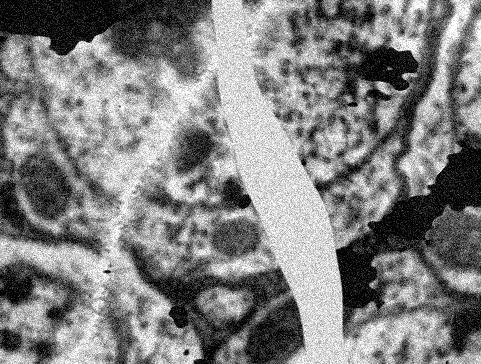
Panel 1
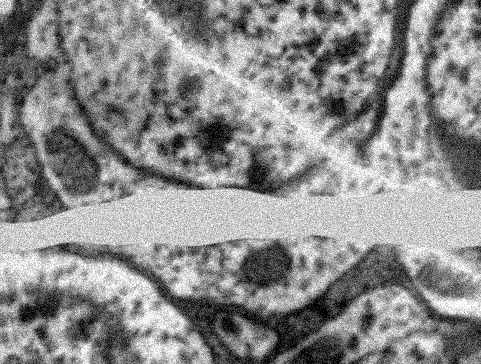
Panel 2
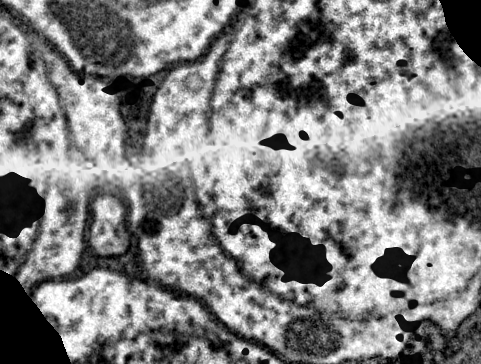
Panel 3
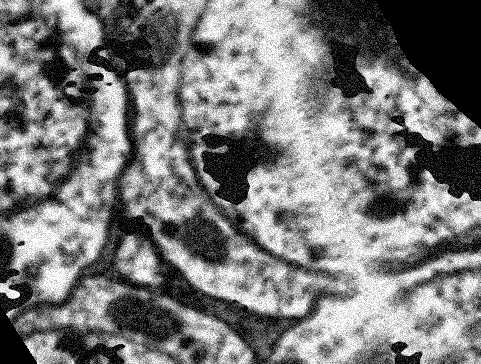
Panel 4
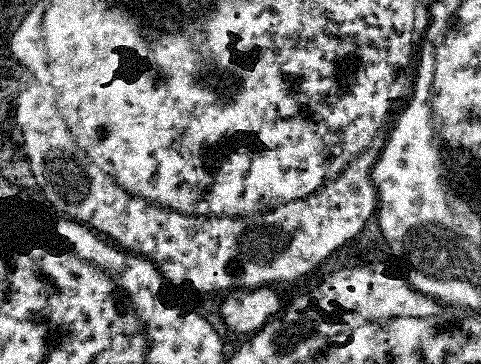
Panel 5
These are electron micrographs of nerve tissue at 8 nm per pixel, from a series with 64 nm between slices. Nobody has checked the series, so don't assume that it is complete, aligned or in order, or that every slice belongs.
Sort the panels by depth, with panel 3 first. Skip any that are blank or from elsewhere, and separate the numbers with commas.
3, 5, 4, 1, 2

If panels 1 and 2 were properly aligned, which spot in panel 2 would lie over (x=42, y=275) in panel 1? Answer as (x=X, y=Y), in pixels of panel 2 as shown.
(x=72, y=288)

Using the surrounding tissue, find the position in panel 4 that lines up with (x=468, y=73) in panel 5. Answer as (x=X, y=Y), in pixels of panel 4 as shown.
(x=450, y=307)

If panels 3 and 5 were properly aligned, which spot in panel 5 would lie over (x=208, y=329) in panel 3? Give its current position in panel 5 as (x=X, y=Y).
(x=120, y=265)

